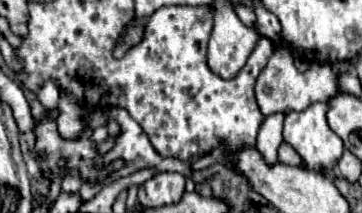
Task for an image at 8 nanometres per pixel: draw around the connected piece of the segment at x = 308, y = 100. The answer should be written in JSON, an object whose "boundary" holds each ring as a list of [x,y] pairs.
{"boundary":[[[278,47],[270,57],[268,65],[262,69],[256,81],[256,101],[264,117],[272,113],[290,113],[290,111],[304,111],[308,105],[318,101],[328,101],[338,93],[336,75],[332,73],[328,63],[312,63],[306,71],[296,69],[294,57],[288,47]]]}

